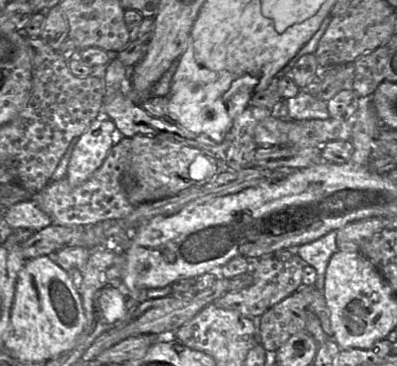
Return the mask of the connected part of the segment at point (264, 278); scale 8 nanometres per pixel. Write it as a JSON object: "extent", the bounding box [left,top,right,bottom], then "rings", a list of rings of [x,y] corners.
{"extent":[212,249,306,320],"rings":[[[285,249],[263,255],[249,261],[249,271],[253,276],[250,286],[236,292],[226,292],[212,303],[218,307],[235,310],[241,315],[257,320],[270,307],[289,297],[302,284],[303,269],[306,264],[295,249]]]}

